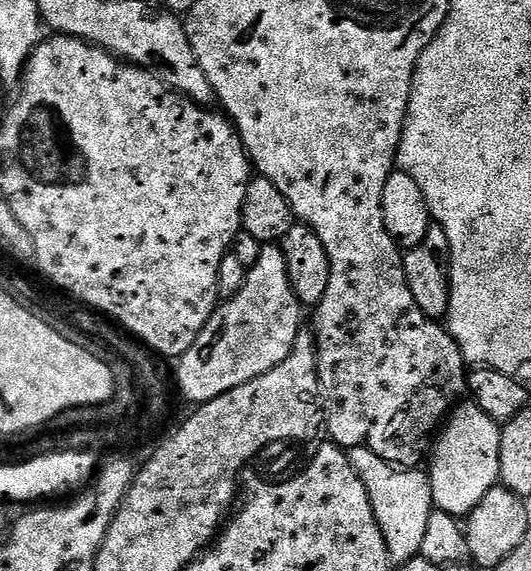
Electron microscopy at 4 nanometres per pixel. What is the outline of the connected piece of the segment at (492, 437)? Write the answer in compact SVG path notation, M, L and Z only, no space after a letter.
M473 402L459 403L445 417L428 456L428 475L437 511L465 518L478 505L480 498L495 488L499 483L501 437L500 425Z

